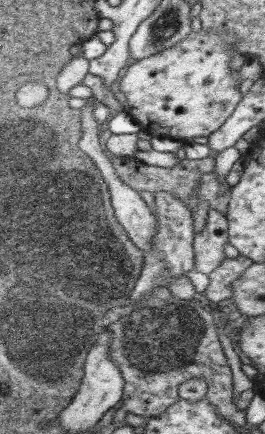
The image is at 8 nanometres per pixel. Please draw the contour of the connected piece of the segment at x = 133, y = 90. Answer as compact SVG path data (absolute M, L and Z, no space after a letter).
M203 28L200 32L191 30L189 36L174 47L128 67L117 84L126 98L123 112L153 137L190 143L195 137L212 135L220 130L243 98L244 79L240 71L233 73L230 67L234 51L240 54L235 33Z

